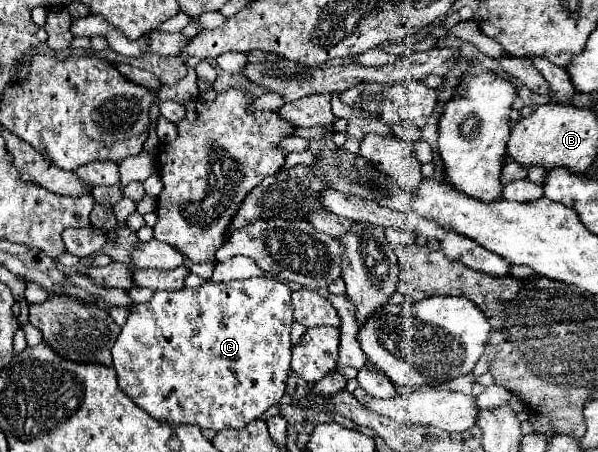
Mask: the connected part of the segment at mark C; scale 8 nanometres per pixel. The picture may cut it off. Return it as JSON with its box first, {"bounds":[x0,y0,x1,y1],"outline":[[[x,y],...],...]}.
{"bounds":[112,277,292,429],"outline":[[[250,277],[244,281],[228,281],[228,283],[204,283],[196,289],[180,289],[180,291],[156,291],[154,297],[148,303],[140,303],[134,307],[134,311],[128,315],[126,325],[122,327],[122,333],[118,335],[114,347],[112,347],[112,367],[118,375],[120,389],[130,395],[138,407],[148,411],[156,419],[164,419],[170,425],[198,425],[200,429],[242,429],[252,419],[258,419],[268,407],[280,403],[284,391],[286,391],[286,379],[290,369],[290,329],[292,329],[292,305],[290,305],[290,287],[276,279],[276,277]]]}

